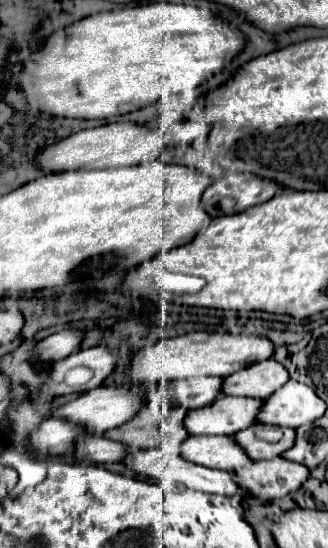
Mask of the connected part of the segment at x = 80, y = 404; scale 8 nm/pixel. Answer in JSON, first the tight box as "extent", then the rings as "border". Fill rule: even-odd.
{"extent":[54,387,144,435],"border":[[[96,387],[92,391],[86,391],[74,401],[68,401],[60,409],[54,411],[54,417],[58,419],[72,419],[72,423],[80,423],[82,427],[88,427],[90,435],[102,435],[108,429],[120,427],[122,423],[130,421],[142,407],[144,395],[138,389],[132,387]]]}

